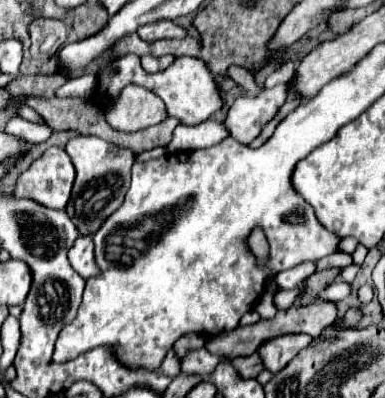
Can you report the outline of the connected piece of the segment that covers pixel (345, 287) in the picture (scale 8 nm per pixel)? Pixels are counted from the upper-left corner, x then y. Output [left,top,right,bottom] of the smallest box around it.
[320,281,352,301]

